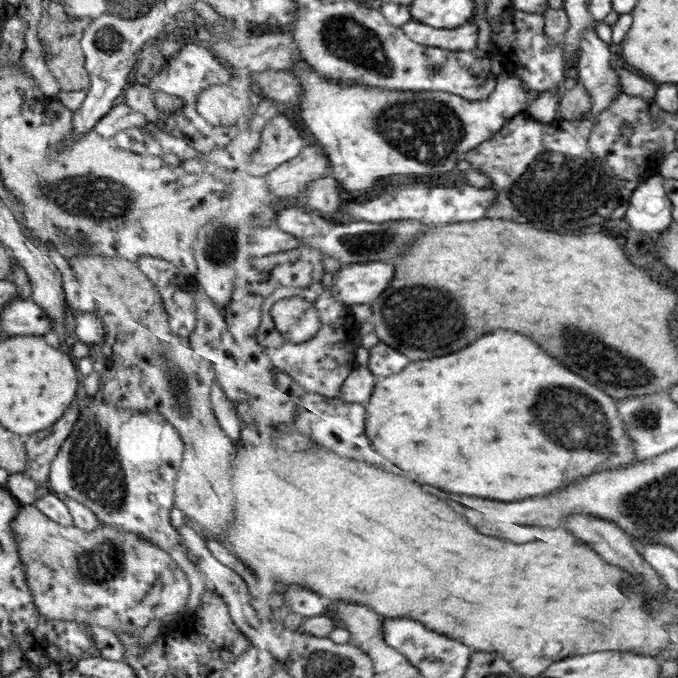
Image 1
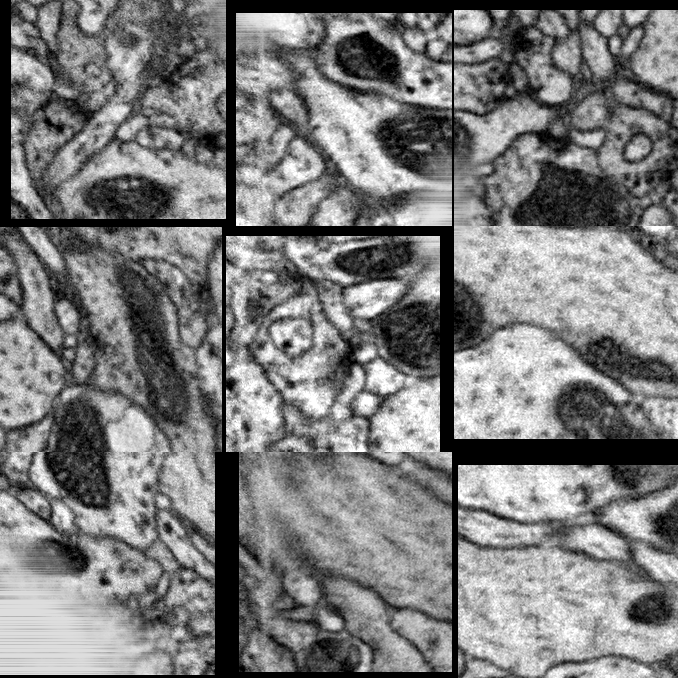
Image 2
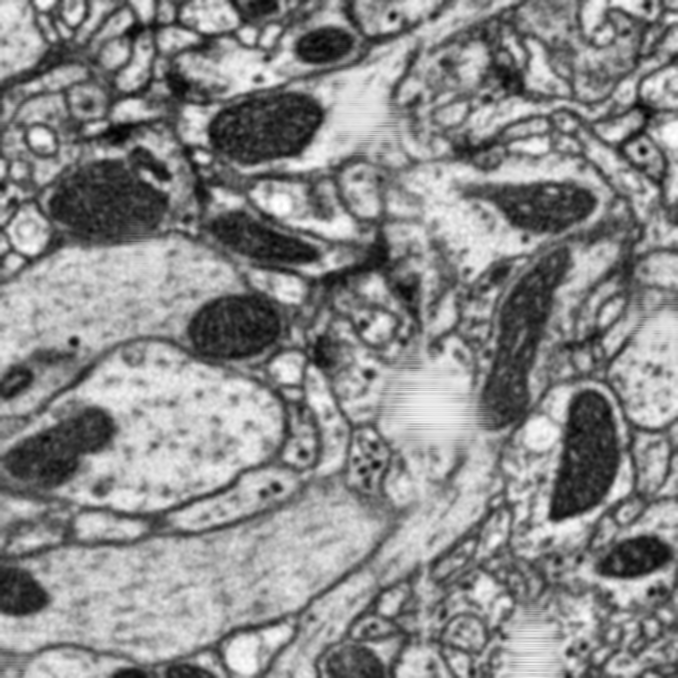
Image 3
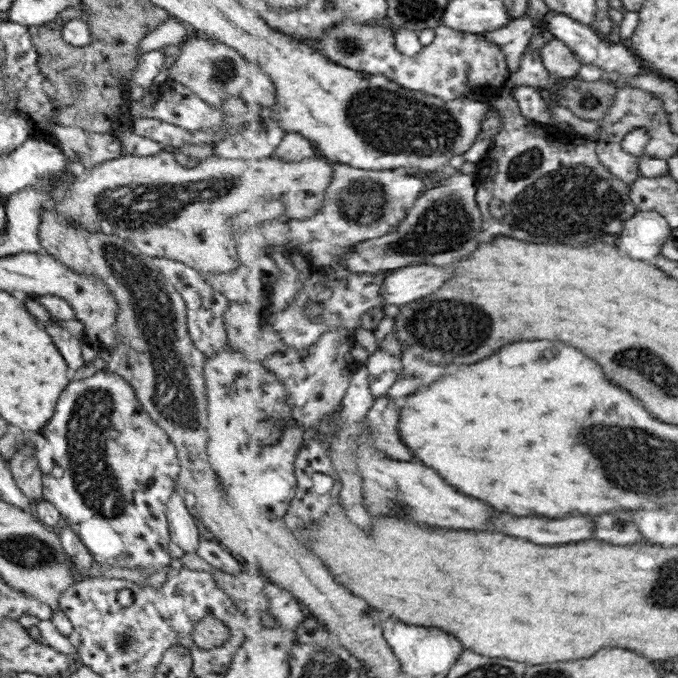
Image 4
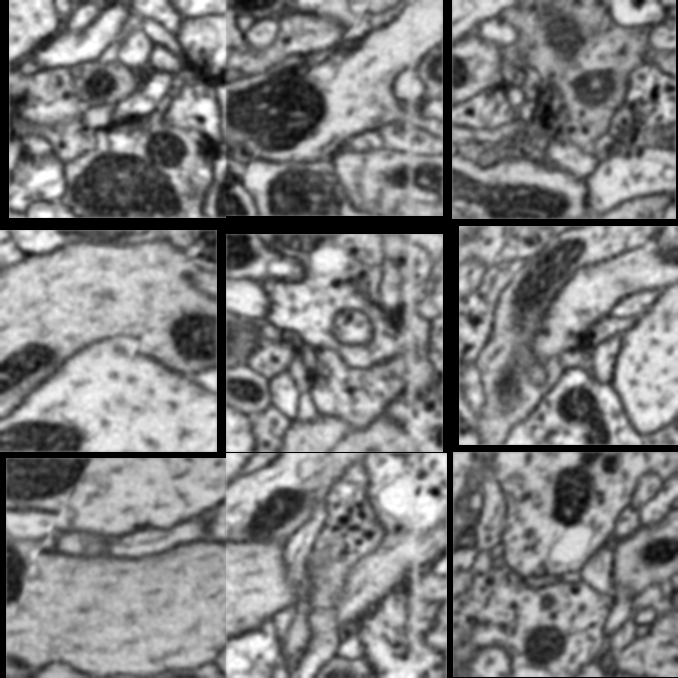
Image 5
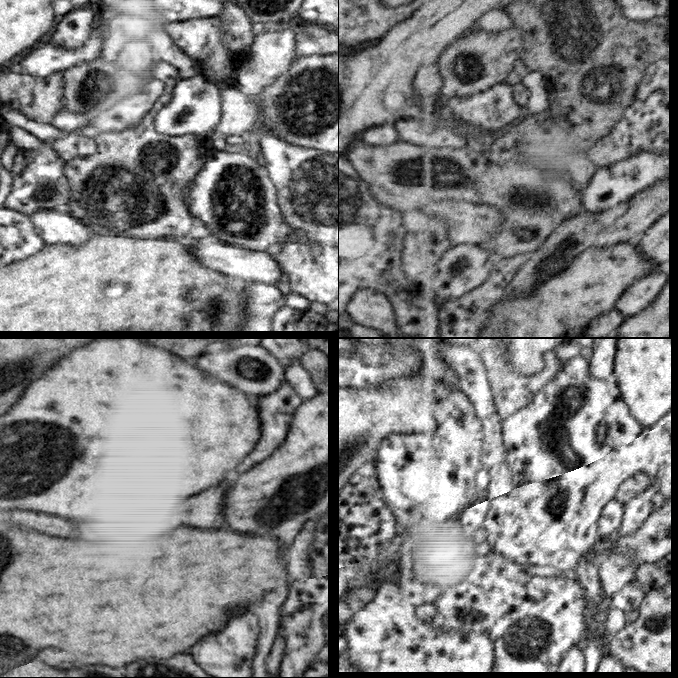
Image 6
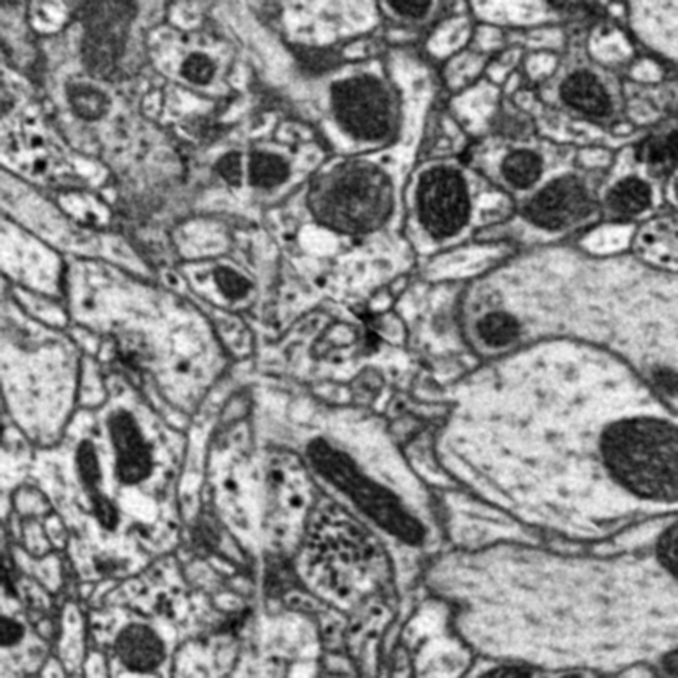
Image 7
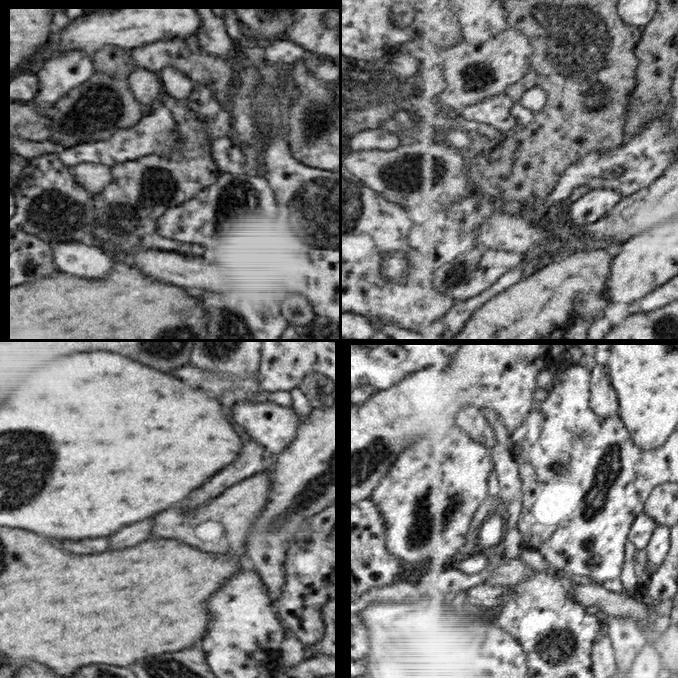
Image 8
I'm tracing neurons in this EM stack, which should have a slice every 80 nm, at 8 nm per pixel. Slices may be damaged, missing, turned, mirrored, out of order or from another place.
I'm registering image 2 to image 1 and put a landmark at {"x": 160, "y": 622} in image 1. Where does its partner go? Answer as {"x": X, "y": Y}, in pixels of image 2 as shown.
{"x": 138, "y": 612}

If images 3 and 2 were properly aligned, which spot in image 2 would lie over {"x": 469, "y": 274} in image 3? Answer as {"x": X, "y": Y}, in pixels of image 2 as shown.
{"x": 203, "y": 274}

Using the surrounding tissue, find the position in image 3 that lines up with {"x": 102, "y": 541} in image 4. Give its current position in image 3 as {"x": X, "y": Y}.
{"x": 575, "y": 541}

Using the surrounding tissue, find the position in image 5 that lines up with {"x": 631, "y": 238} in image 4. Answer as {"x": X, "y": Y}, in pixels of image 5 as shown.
{"x": 41, "y": 234}

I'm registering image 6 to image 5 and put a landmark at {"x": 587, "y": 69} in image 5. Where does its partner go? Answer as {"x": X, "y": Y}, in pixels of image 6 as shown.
{"x": 596, "y": 63}

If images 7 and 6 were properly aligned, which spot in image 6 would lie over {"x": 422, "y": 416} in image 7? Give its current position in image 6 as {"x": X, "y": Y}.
{"x": 263, "y": 403}

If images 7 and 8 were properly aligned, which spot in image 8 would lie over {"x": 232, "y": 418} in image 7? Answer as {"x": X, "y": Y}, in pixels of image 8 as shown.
{"x": 465, "y": 416}

